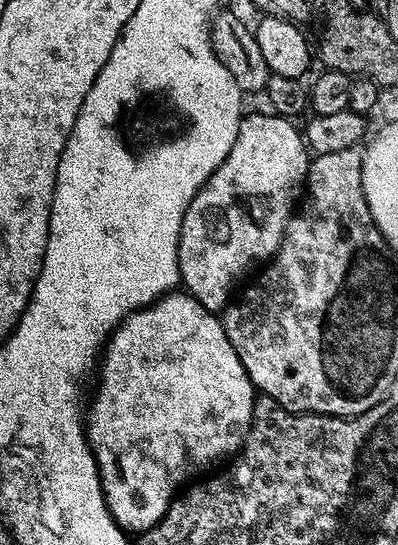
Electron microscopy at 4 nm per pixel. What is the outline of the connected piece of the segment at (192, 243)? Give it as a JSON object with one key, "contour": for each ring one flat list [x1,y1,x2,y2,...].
{"contour":[[275,113,267,114,245,114,241,118,240,128,230,153,224,158,222,165,218,165,218,169,204,182,204,186,196,192,182,217,176,254,180,266,180,283,187,294,193,295,207,311,213,313,223,312,233,294,232,286,235,285,236,278,255,259,267,260,275,254,277,240,264,239,264,222,271,215,276,215,277,228,282,229,285,226,290,218,288,206,292,203,292,194,299,183,301,186,305,182,308,173,310,151,302,138,301,128,296,128,291,118]]}

